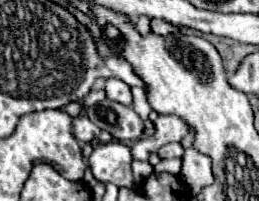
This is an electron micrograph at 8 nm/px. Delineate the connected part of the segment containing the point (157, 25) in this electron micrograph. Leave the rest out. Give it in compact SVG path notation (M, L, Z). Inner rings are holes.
M152 20L152 30L154 30L156 34L160 34L160 36L176 34L176 32L178 32L178 28L176 28L176 26L172 26L172 24L170 24L170 22L166 22L166 20Z

